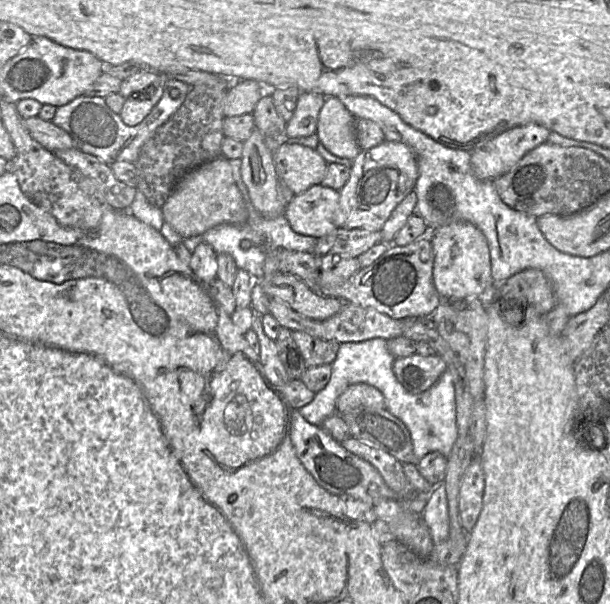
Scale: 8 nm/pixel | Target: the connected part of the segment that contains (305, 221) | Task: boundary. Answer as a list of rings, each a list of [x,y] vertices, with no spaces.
[[[322,184],[295,195],[284,216],[298,234],[321,238],[342,227],[339,191]]]

